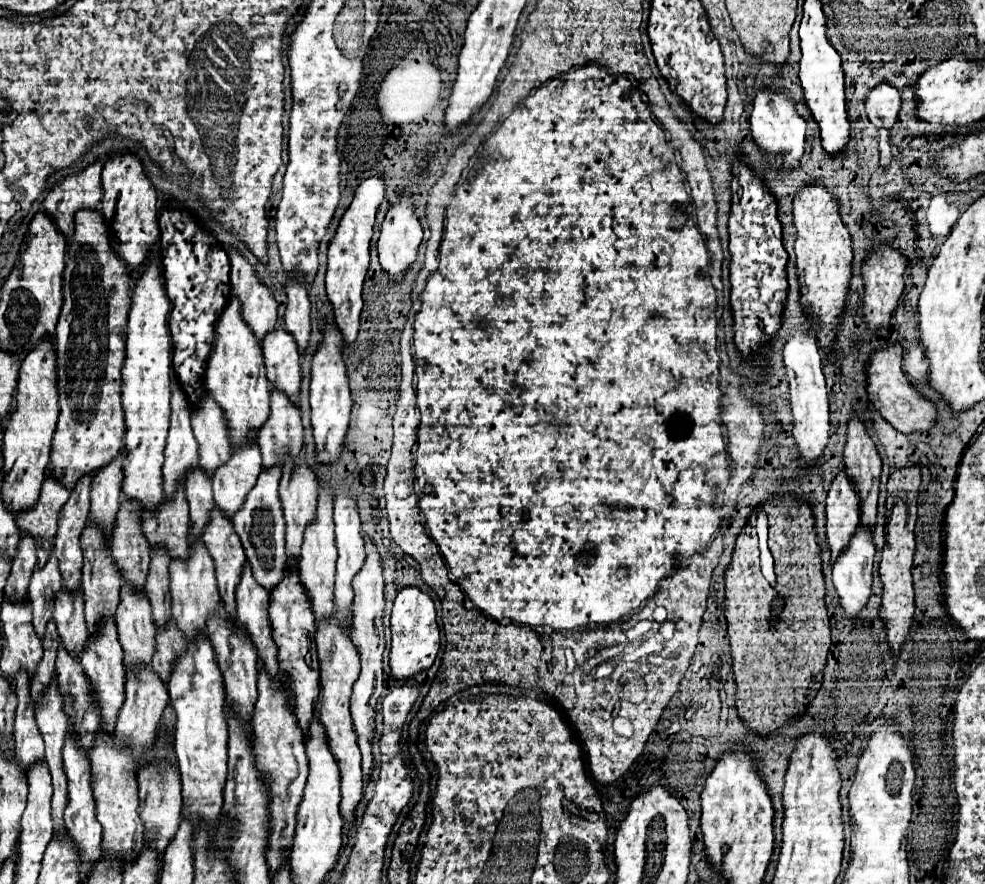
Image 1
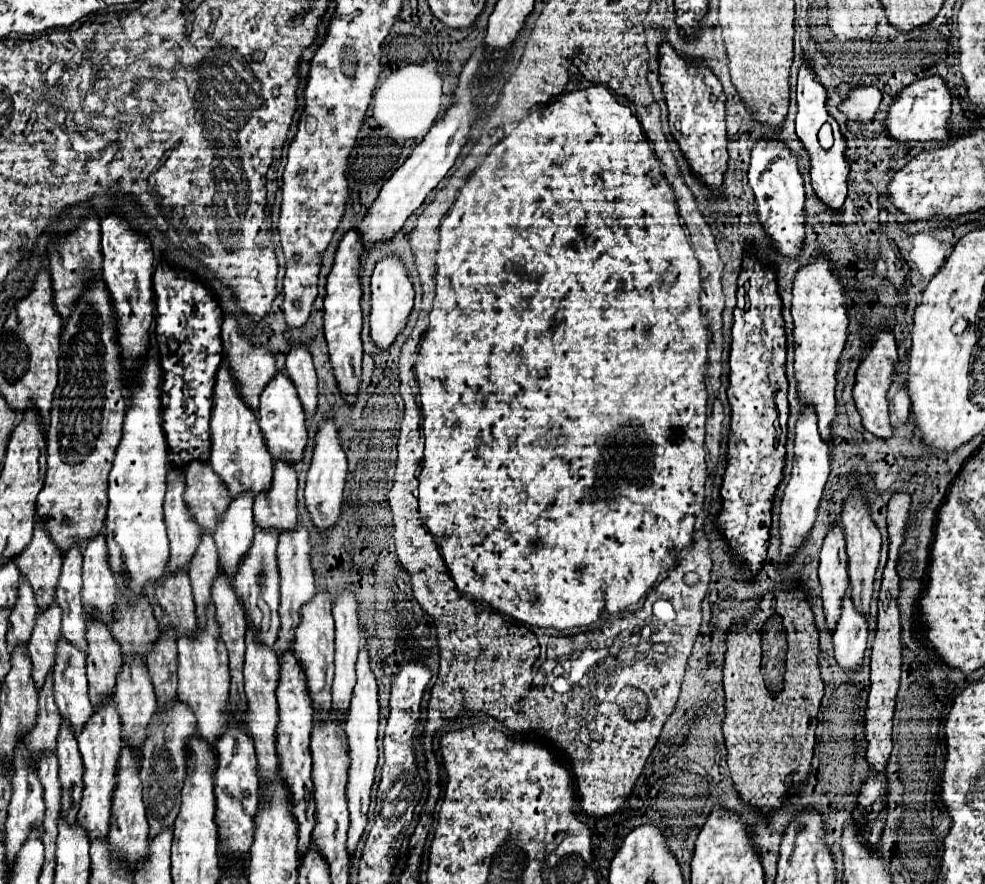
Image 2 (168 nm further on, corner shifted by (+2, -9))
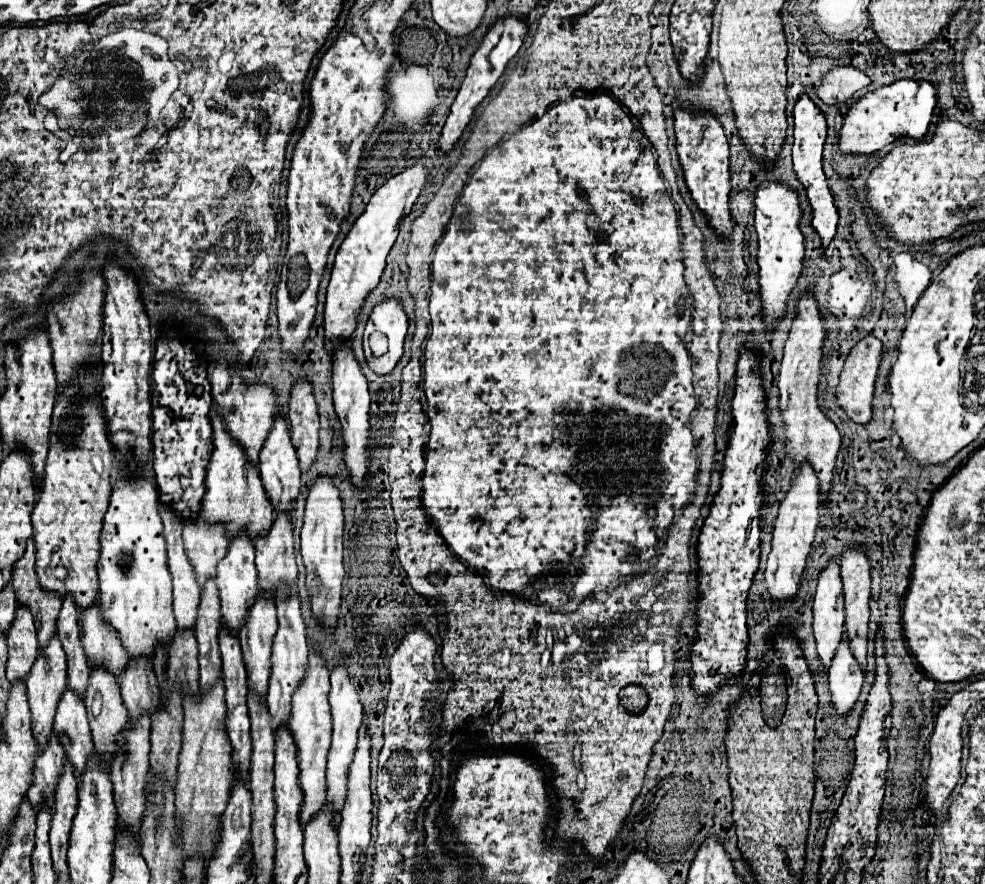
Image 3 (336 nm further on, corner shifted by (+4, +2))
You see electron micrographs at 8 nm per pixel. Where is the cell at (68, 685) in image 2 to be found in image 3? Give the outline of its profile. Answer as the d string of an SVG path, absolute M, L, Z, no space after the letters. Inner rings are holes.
M65 688L57 706L53 728L59 734L65 754L71 758L71 762L75 762L77 776L79 776L87 766L87 758L93 750L93 742L91 742L91 730L87 724L83 700L77 696L75 690Z

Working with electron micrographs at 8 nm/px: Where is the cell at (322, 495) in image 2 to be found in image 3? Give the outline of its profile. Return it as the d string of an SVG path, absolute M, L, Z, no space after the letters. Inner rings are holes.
M323 474L317 476L309 488L307 494L307 504L305 504L305 522L303 522L303 530L301 530L301 554L303 554L303 564L307 568L307 588L311 594L311 608L313 608L313 616L333 616L333 622L339 614L339 604L341 604L341 580L345 576L343 570L343 502L339 498L339 488L333 484L331 476Z

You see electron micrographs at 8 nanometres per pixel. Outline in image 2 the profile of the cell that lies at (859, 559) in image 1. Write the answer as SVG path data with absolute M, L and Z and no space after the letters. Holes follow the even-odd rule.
M845 597L841 621L837 623L837 629L833 633L833 653L837 665L845 671L859 671L863 665L865 641L867 621L861 613L857 613L851 597Z

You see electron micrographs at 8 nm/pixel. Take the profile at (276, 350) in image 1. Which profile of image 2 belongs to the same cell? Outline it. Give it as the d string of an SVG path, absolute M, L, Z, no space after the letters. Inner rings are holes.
M277 373L273 381L265 387L261 395L261 407L259 407L259 425L261 433L265 437L265 445L273 457L273 461L293 461L297 465L303 459L303 451L307 445L307 429L305 429L305 413L299 403L297 391L291 383L291 379L283 373Z

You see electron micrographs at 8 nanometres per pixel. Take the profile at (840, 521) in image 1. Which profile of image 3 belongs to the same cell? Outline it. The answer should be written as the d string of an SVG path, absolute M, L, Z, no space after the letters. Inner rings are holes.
M831 558L817 578L817 592L813 598L813 630L817 642L817 654L825 668L841 642L845 628L843 610L843 586L839 574L839 560Z

